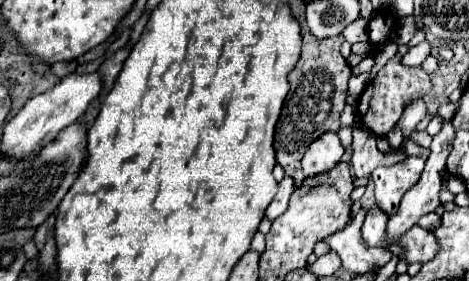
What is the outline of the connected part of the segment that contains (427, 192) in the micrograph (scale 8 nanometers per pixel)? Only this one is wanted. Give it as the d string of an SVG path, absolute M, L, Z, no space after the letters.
M445 123L443 129L433 137L433 143L431 143L431 153L427 157L427 163L425 163L425 169L423 169L423 175L421 179L405 193L405 197L401 199L401 205L397 209L395 215L389 217L389 223L387 223L387 229L385 229L385 235L387 235L387 245L385 247L391 247L395 245L423 215L427 213L433 213L437 207L439 207L439 191L441 191L441 171L445 169L445 161L449 157L449 151L451 151L451 141L453 141L453 127L451 123Z

